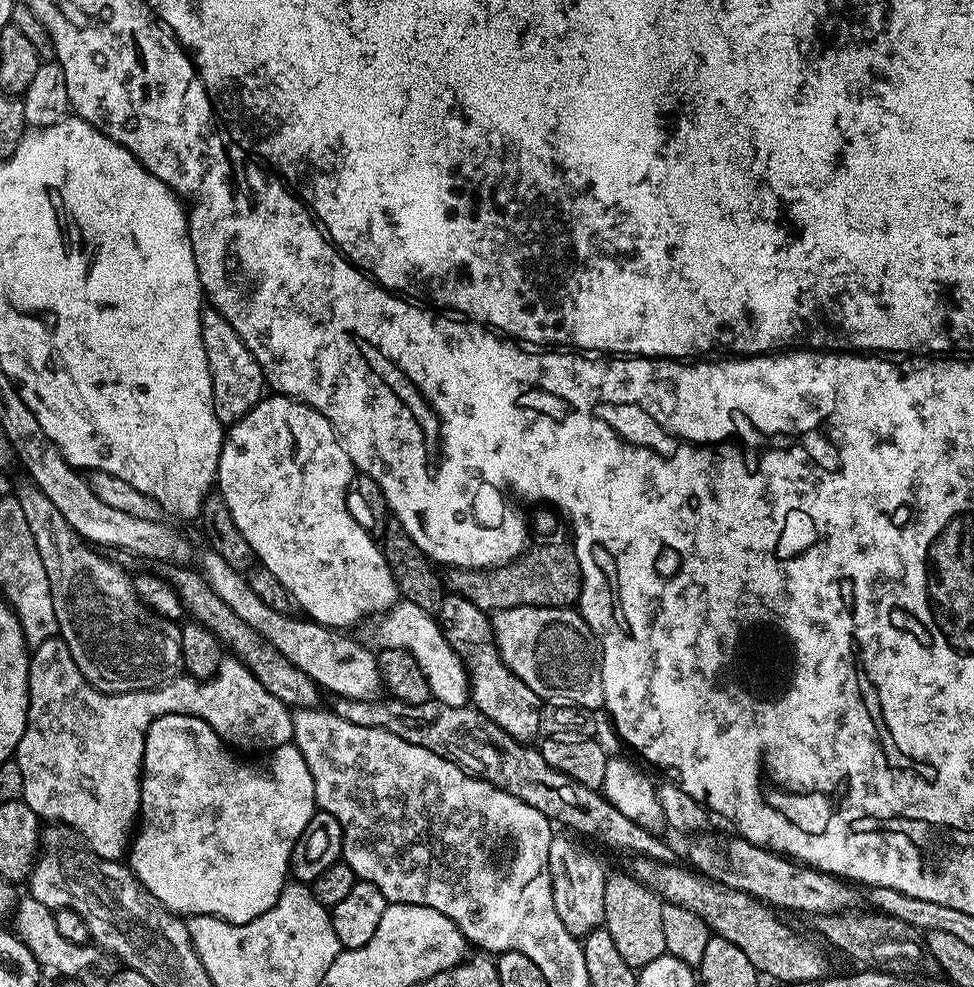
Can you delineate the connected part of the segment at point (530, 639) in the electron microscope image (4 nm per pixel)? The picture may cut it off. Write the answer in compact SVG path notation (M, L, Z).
M518 606L510 610L502 610L495 613L491 617L492 633L496 639L496 645L500 651L502 662L515 674L518 678L522 678L522 682L526 682L526 686L530 686L530 690L534 690L534 694L540 696L541 701L548 704L561 704L562 706L578 706L579 708L591 708L600 710L604 708L604 691L602 690L602 652L600 651L600 639L592 632L591 626L585 622L583 616L575 607L570 608L543 608L542 606Z

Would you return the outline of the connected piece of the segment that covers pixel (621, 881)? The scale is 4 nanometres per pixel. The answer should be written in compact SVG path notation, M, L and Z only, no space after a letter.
M627 871L611 873L606 882L603 928L610 930L616 948L631 968L642 969L654 958L665 955L666 937L662 934L662 901L652 889Z

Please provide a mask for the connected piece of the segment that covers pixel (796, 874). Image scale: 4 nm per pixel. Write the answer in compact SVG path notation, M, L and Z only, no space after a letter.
M708 834L697 835L696 845L688 852L687 863L699 875L736 888L740 892L748 892L773 909L789 908L792 912L806 912L812 918L857 907L857 889L839 877L817 872L815 868L799 862L793 863L788 857L754 846L743 838L735 838L736 840L729 842L728 848L723 848L718 841L711 840L710 837Z

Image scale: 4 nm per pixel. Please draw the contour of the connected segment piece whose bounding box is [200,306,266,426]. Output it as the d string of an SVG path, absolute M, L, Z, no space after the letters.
M208 306L200 313L202 346L206 346L206 362L212 371L214 414L225 426L237 424L244 415L261 400L266 392L266 381L254 354L242 342L242 338L222 318L217 308Z

